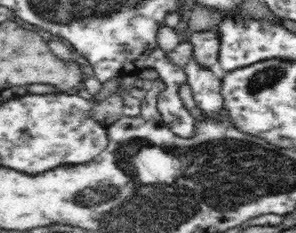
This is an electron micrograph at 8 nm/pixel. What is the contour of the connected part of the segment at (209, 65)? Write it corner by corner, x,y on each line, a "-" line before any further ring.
215,29
191,34
192,57
197,65
209,69
217,78
225,77
226,72
221,69
219,63
219,51
221,50
221,39
219,32

